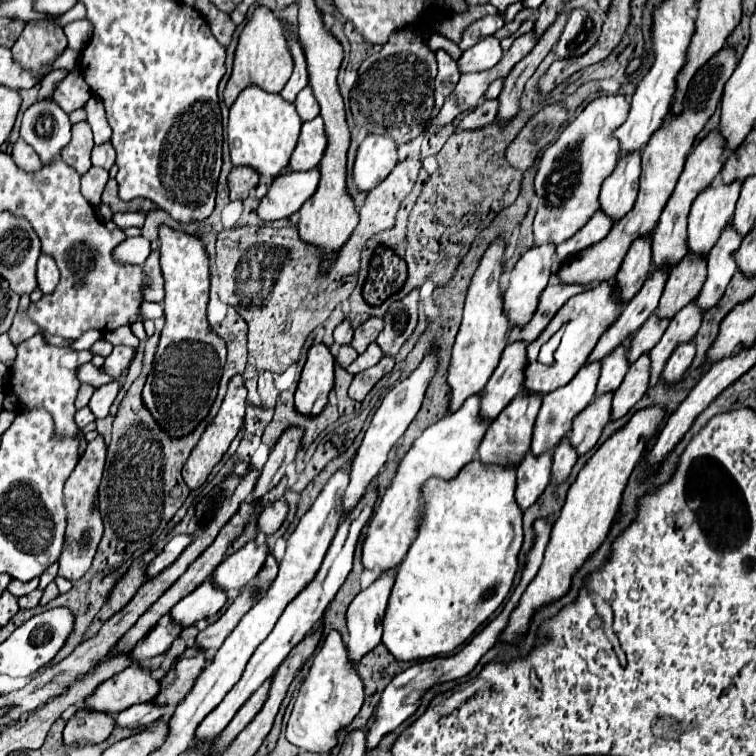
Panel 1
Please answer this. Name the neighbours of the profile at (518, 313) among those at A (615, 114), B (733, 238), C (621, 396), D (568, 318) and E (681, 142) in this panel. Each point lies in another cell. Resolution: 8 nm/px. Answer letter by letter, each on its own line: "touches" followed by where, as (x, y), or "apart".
A: touches (545, 243)
B: apart
C: apart
D: apart
E: touches (535, 307)

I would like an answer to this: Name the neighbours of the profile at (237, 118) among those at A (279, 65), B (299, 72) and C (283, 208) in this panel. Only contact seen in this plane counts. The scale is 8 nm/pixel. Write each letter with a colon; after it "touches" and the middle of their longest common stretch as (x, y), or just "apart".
A: touches (256, 85)
B: touches (285, 99)
C: touches (276, 176)

